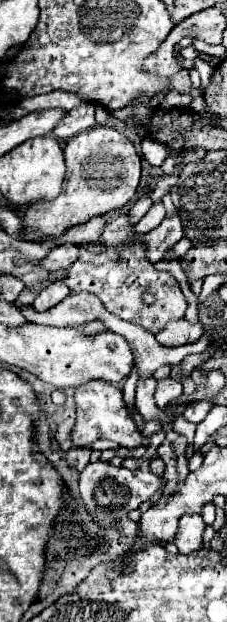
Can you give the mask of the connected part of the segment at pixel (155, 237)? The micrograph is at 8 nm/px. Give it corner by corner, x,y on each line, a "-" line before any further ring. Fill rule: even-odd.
175,213
173,217
163,219
163,223
157,229
149,231
143,237
143,243
147,243
147,259
151,259
151,263
157,263
163,257
163,253
169,247
173,247
181,237
183,237
183,225
179,215

